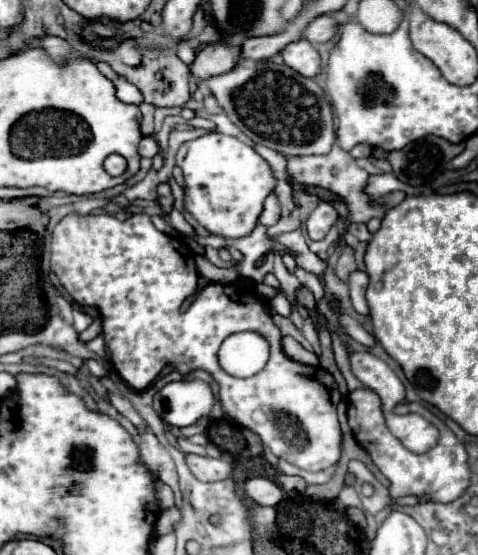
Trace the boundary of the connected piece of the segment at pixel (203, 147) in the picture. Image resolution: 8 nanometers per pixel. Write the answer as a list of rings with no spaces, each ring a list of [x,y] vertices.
[[[205,133],[183,143],[177,151],[177,165],[185,177],[185,209],[209,233],[225,239],[251,235],[265,199],[277,185],[271,165],[253,147],[223,133]]]

